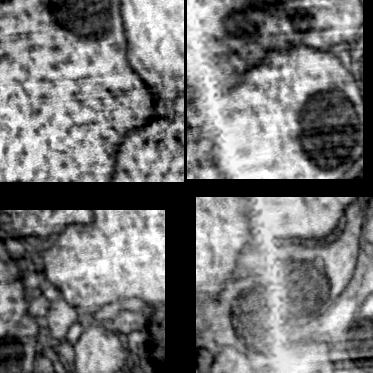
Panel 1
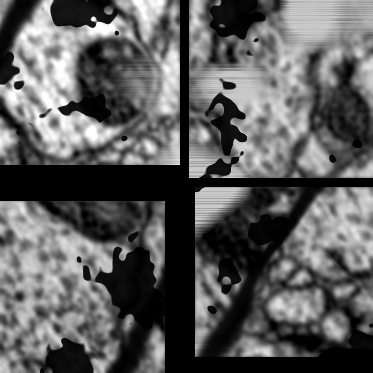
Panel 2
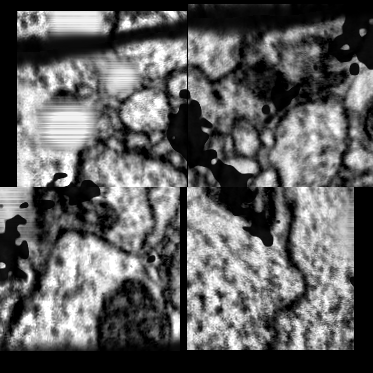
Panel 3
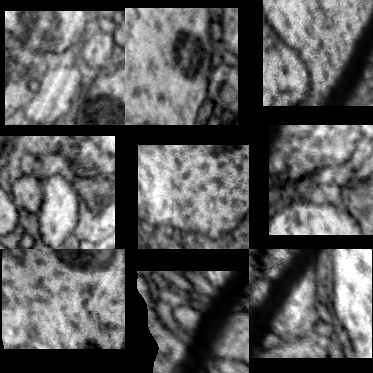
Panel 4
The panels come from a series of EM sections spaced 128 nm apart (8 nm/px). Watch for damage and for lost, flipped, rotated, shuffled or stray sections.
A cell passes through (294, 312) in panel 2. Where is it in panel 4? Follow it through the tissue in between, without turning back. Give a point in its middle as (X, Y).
(242, 337)

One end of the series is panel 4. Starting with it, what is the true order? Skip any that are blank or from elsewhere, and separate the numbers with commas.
4, 1, 3, 2

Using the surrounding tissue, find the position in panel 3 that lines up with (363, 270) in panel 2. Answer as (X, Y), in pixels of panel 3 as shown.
(215, 90)

